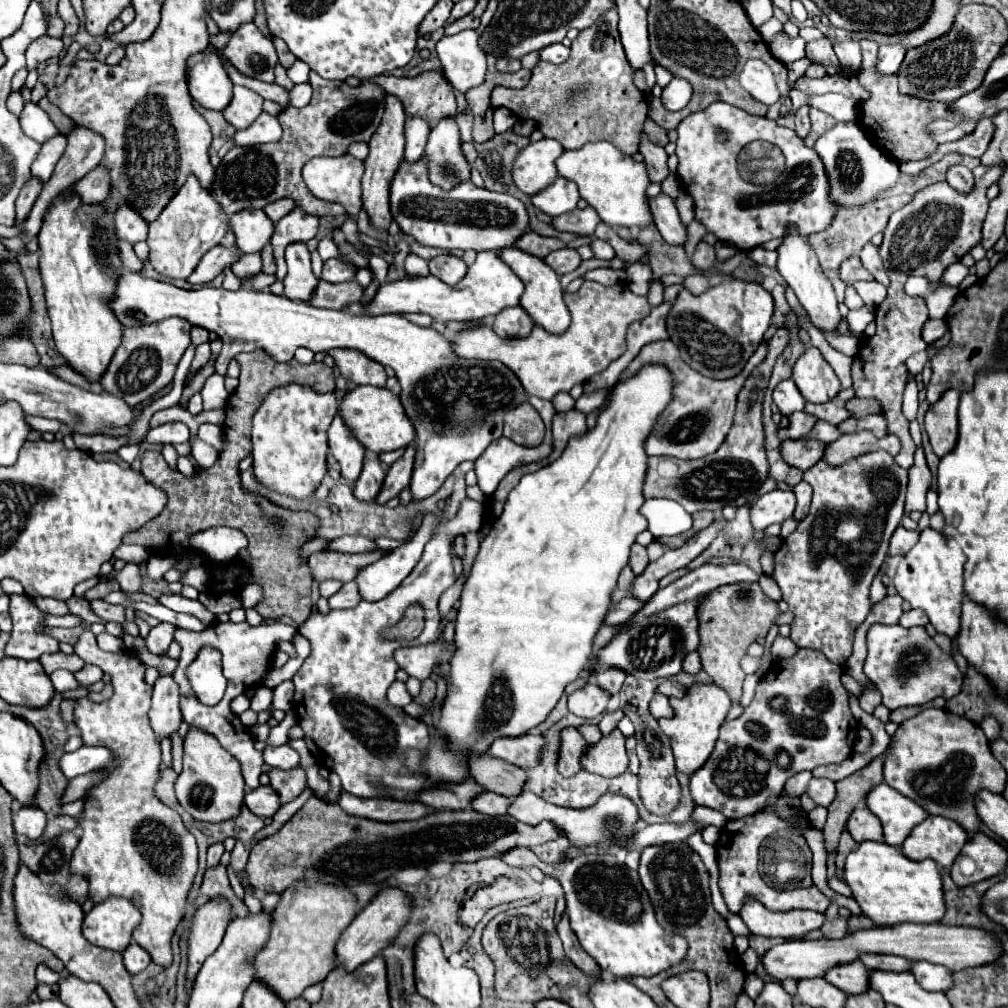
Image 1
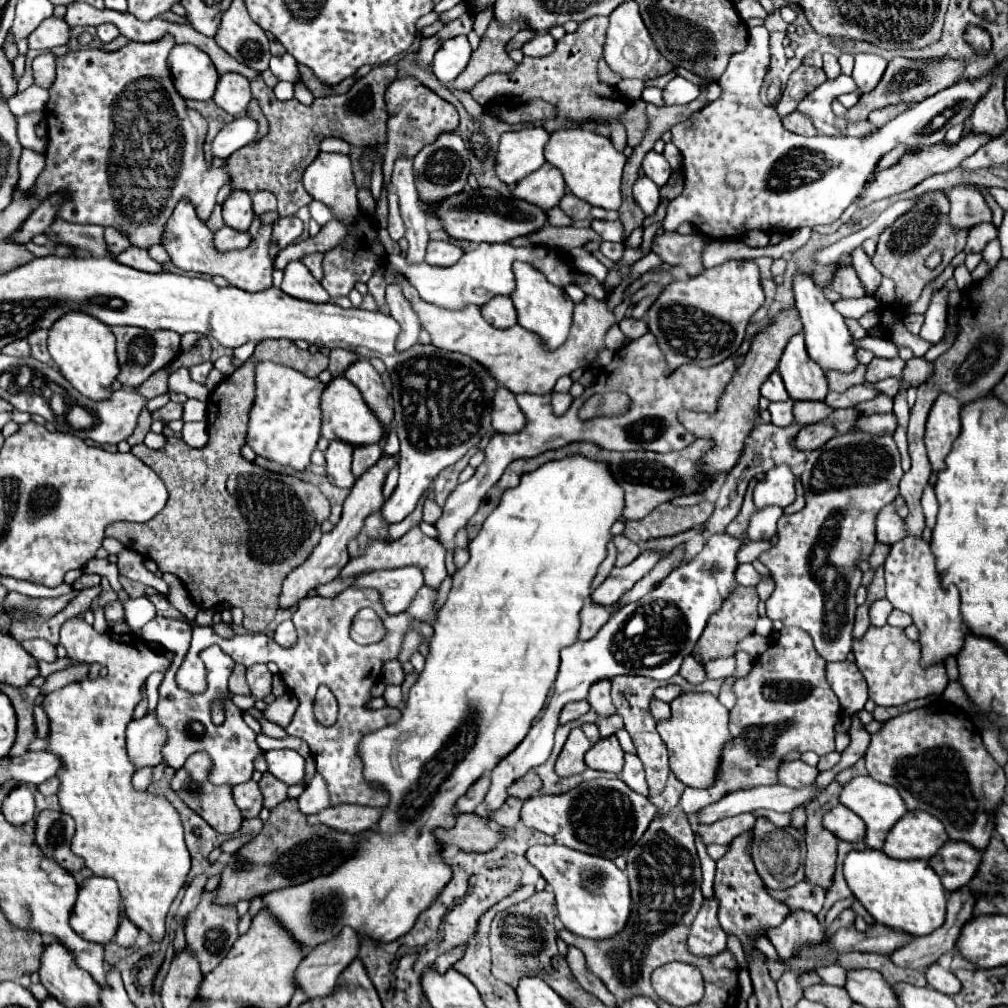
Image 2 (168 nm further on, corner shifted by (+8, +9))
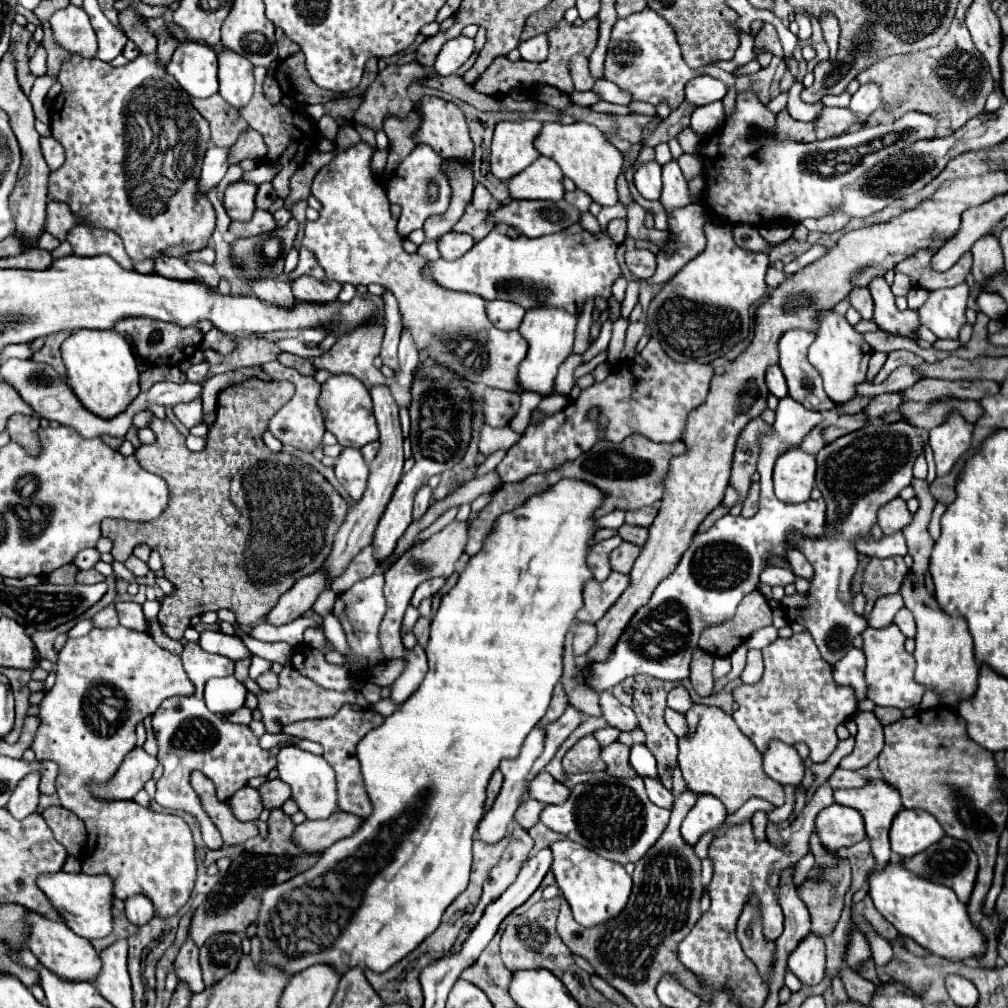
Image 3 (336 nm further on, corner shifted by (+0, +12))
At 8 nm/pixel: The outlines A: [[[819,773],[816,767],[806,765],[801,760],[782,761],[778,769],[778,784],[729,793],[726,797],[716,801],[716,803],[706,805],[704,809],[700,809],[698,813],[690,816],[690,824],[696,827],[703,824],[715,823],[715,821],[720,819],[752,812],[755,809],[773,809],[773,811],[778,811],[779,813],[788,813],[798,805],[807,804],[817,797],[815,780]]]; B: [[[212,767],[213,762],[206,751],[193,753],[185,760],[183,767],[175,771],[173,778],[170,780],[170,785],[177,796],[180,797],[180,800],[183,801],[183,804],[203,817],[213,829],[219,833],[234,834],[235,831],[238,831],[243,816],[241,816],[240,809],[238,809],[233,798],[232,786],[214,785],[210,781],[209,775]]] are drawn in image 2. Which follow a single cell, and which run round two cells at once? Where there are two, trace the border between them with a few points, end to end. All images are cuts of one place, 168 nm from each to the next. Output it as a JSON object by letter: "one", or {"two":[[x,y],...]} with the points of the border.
{"A":{"two":[[778,784],[784,784],[793,788],[803,788],[814,784]]},"B":"one"}

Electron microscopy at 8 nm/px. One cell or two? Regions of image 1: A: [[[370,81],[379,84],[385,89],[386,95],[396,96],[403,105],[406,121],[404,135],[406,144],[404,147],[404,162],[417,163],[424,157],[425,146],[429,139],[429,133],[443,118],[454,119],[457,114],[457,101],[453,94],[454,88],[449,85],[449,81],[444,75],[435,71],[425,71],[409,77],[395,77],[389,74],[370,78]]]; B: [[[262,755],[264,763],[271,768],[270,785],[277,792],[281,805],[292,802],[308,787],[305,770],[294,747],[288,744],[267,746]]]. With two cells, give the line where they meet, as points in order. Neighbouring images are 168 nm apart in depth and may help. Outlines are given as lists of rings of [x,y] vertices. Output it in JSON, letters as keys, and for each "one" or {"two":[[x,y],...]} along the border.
{"A":{"two":[[406,119],[408,117],[421,117],[431,129]]},"B":{"two":[[299,765],[291,769],[271,768]]}}

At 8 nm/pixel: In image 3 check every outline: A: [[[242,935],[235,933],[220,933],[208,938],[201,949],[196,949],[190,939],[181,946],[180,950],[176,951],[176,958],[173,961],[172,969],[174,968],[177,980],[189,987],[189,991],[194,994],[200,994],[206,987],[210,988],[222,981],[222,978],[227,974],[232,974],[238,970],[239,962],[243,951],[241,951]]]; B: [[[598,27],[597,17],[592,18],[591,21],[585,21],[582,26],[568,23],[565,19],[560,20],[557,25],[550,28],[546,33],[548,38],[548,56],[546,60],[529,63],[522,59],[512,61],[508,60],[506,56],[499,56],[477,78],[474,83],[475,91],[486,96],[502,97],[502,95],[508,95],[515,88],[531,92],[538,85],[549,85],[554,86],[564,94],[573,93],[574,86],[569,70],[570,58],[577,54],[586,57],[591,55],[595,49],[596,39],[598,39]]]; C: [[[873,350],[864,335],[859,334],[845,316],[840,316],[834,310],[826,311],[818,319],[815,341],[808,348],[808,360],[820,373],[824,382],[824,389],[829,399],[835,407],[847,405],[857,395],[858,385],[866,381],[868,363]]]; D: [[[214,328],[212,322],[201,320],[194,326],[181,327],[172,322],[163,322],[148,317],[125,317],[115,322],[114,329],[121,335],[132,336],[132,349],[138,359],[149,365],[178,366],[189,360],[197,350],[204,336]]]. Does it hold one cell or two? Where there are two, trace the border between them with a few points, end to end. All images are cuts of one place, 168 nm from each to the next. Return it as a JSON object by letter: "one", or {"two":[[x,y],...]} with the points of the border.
{"A":{"two":[[200,949],[198,961],[202,982],[206,986]]},"B":"one","C":"one","D":"one"}

